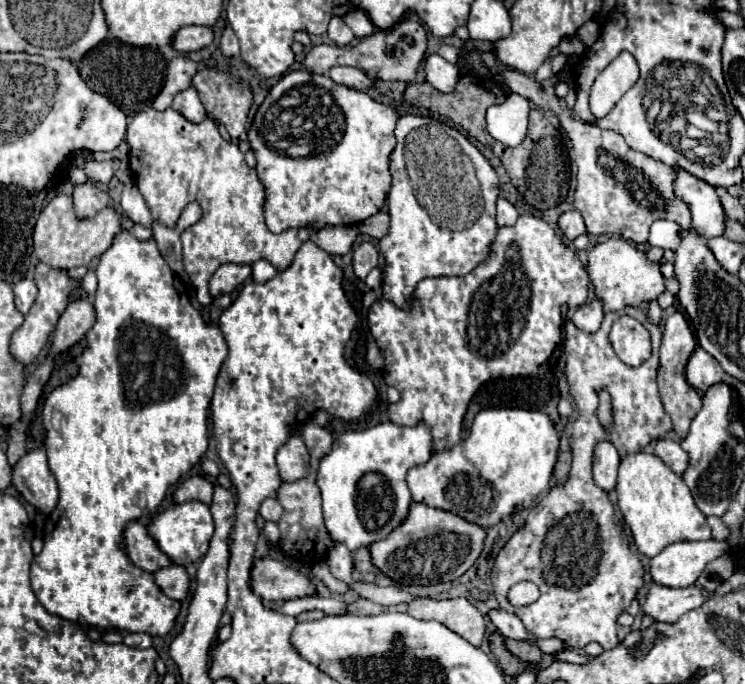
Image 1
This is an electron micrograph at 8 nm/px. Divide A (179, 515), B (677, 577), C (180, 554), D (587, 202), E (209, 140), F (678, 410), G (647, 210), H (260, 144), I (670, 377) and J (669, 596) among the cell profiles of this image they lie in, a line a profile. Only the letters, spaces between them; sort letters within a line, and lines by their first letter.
A C
B
D G
E
F I
H
J

